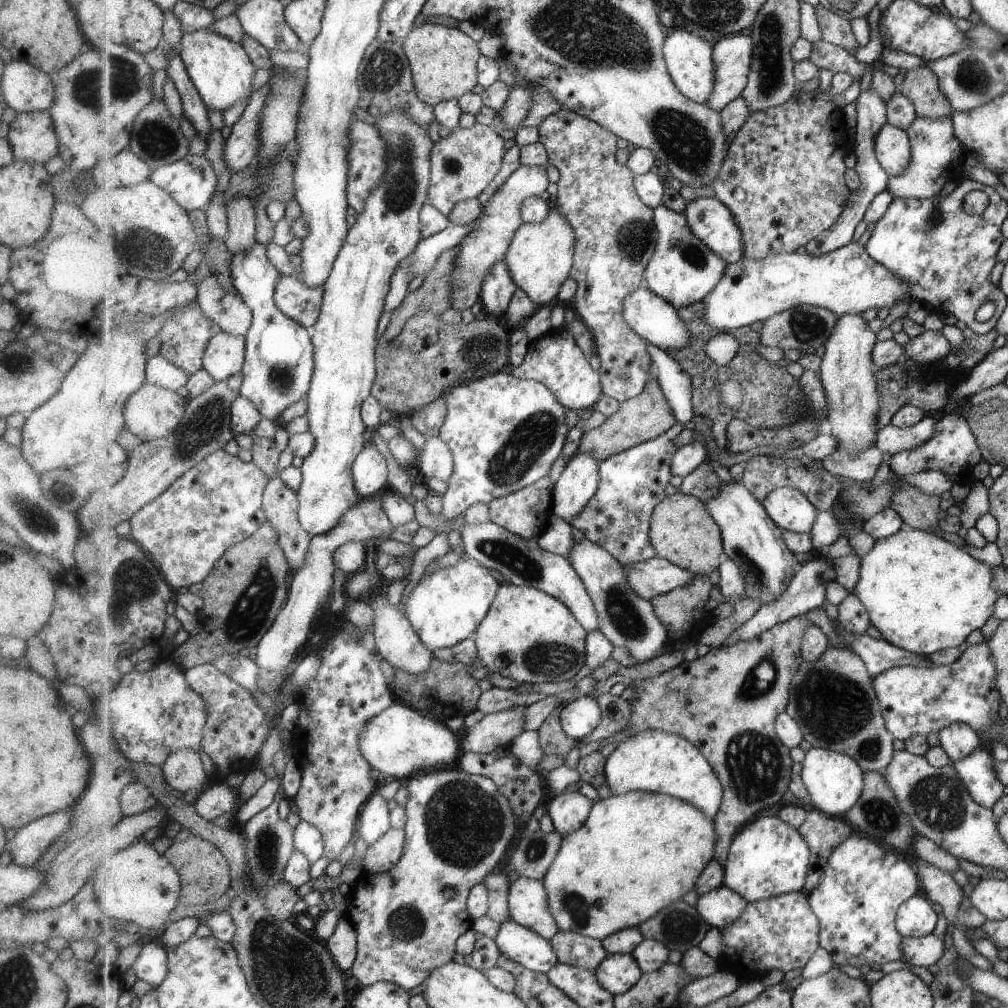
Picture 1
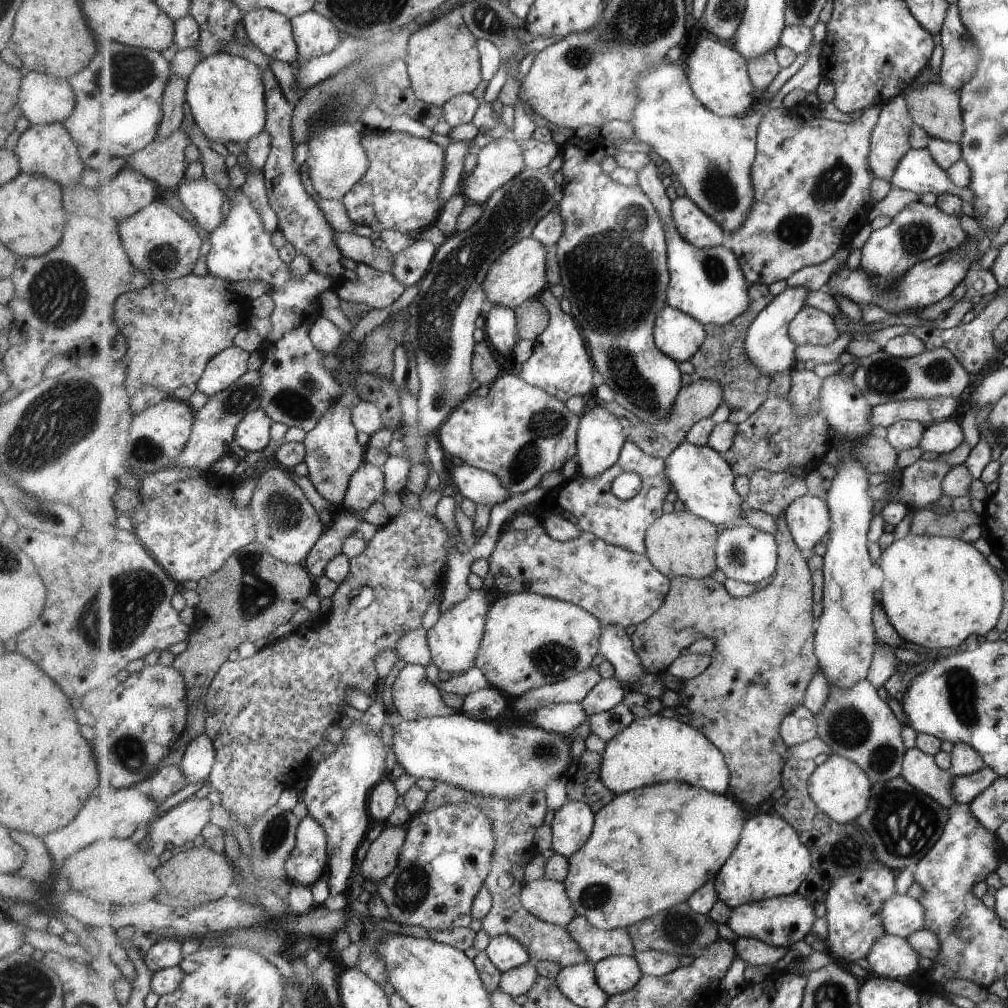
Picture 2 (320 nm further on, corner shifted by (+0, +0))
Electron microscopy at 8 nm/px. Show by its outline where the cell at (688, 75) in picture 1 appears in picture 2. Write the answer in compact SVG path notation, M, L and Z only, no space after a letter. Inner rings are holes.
M704 38L692 46L687 56L687 74L694 94L718 116L746 115L758 100L759 93L751 82L747 60L723 42Z

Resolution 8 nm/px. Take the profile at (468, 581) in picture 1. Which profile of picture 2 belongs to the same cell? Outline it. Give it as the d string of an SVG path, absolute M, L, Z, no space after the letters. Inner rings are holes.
M469 590L465 598L440 613L437 622L428 630L428 642L434 665L441 671L452 674L465 673L476 666L489 618L489 600L487 591Z

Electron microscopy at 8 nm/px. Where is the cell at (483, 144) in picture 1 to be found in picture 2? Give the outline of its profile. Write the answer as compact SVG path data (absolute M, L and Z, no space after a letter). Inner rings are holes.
M508 136L495 138L489 144L486 144L481 149L476 149L477 163L470 174L465 174L462 179L462 195L465 200L475 202L480 205L485 205L485 202L492 198L495 190L499 190L517 177L527 167L523 150L520 143L514 139L509 139Z

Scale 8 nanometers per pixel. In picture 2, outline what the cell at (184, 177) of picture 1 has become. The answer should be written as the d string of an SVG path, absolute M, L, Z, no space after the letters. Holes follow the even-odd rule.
M204 175L192 181L183 180L173 188L173 194L197 216L199 224L210 234L223 222L225 193L213 180L208 180Z

